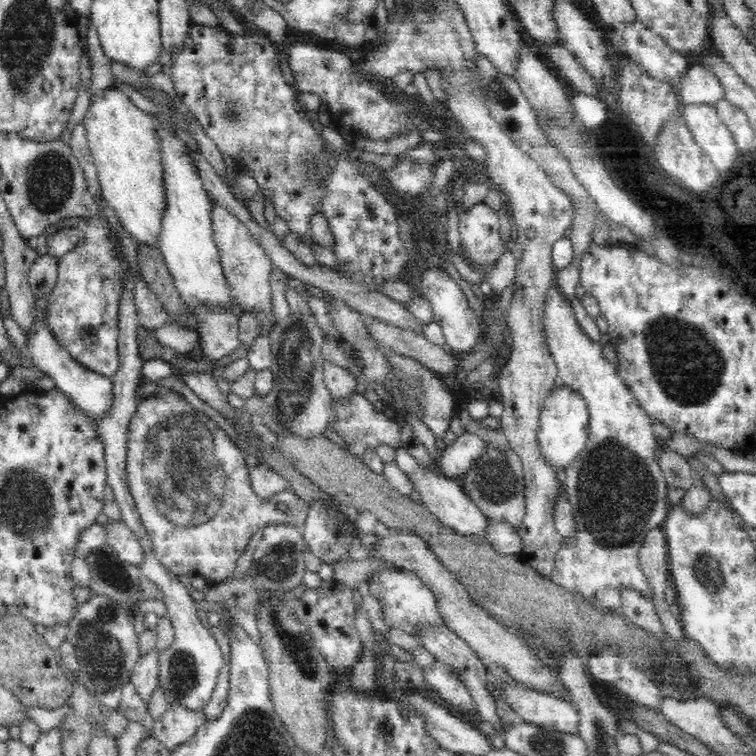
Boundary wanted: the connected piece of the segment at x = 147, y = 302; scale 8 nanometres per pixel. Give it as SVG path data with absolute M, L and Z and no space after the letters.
M138 282L138 288L134 292L135 313L137 324L148 334L156 332L167 322L165 306L157 299L157 296Z

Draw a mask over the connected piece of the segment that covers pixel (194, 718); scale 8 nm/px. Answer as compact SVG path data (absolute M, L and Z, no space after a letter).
M182 706L167 709L156 718L152 736L162 741L169 750L190 740L199 726L206 724L201 711L193 712Z

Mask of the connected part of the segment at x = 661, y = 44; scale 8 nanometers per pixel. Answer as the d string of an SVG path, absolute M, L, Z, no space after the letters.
M637 19L622 22L622 32L626 56L639 65L643 71L646 71L649 76L664 80L672 85L675 80L678 80L679 74L688 66L682 53L673 50L659 34Z

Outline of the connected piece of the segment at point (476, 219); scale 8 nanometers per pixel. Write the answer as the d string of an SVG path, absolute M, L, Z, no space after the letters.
M474 202L466 210L462 210L459 217L460 237L465 258L480 270L487 270L487 265L492 264L505 252L504 243L501 242L498 229L500 226L499 210L490 207L488 202L484 204Z

